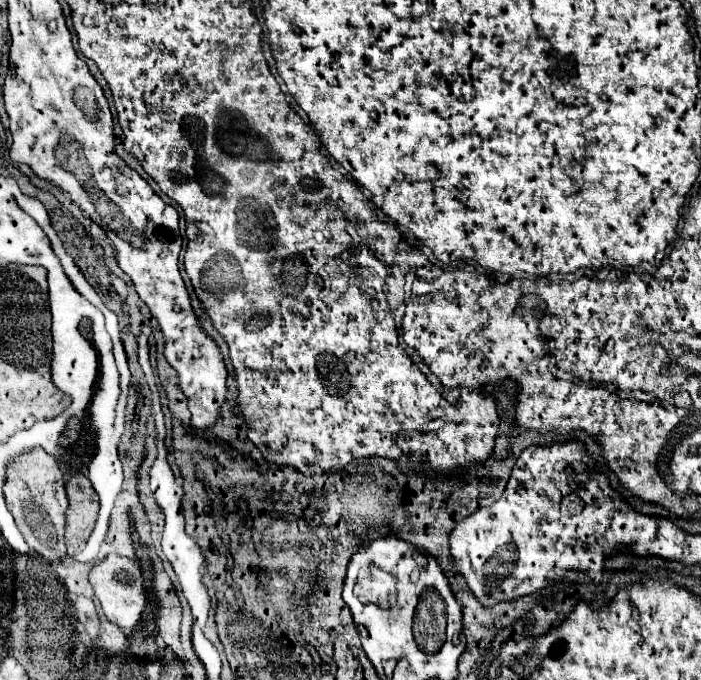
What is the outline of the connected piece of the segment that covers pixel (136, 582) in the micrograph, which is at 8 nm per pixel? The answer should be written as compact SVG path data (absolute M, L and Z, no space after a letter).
M107 556L103 562L99 562L91 574L89 580L93 584L95 596L101 602L103 614L117 626L125 628L125 630L133 630L143 616L143 610L147 606L147 586L141 574L141 568L137 564L137 560L131 558L123 558L123 556Z

